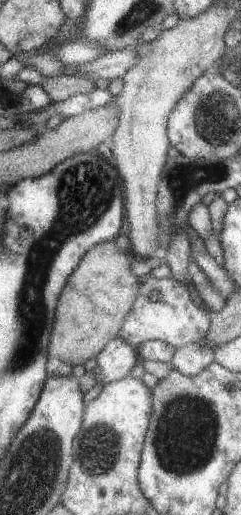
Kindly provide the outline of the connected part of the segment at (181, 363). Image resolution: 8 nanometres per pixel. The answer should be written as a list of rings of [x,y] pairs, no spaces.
[[[195,342],[186,343],[169,360],[174,369],[186,376],[197,375],[215,360],[215,349],[210,345],[200,346]]]

